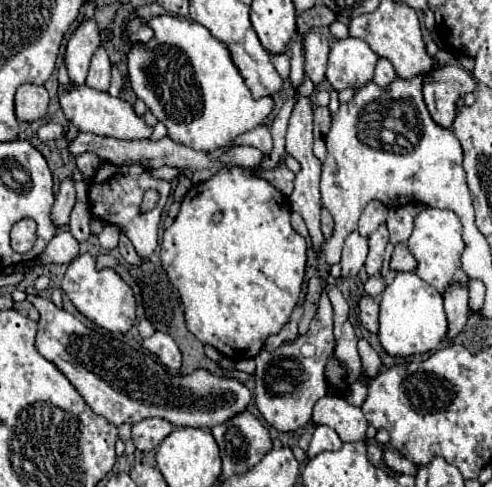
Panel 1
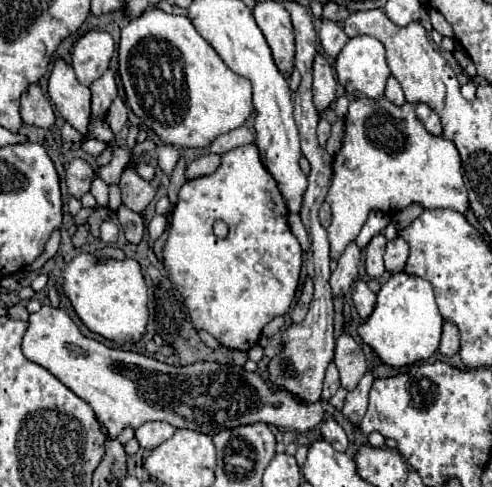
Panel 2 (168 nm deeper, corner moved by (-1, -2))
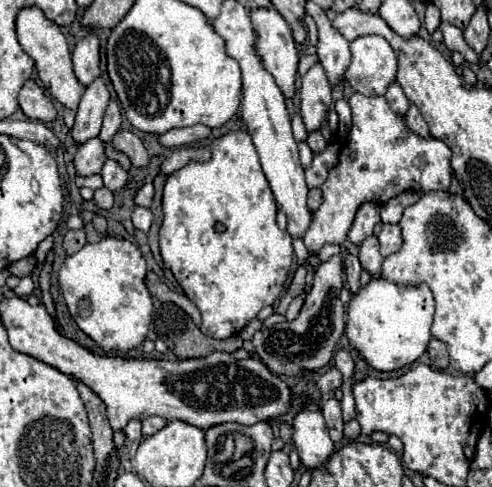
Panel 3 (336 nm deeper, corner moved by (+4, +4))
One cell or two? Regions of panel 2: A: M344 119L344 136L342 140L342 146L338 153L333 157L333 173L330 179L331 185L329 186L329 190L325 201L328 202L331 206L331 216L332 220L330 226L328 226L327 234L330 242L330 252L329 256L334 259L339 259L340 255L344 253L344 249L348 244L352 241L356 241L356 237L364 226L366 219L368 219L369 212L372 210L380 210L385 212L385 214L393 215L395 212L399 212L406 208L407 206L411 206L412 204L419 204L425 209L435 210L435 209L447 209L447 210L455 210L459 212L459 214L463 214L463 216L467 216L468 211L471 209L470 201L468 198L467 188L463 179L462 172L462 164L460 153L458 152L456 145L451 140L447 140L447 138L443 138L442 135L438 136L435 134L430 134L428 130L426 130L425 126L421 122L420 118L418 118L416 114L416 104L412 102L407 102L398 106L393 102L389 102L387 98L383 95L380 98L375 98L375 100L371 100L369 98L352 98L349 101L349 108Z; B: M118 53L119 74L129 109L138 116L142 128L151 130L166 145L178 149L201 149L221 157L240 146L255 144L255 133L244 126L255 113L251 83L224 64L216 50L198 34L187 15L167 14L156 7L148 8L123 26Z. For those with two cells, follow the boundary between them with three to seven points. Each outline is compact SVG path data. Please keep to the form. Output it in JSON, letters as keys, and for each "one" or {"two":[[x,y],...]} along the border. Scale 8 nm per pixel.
{"A":"one","B":{"two":[[243,125],[218,135],[209,144],[208,150]]}}

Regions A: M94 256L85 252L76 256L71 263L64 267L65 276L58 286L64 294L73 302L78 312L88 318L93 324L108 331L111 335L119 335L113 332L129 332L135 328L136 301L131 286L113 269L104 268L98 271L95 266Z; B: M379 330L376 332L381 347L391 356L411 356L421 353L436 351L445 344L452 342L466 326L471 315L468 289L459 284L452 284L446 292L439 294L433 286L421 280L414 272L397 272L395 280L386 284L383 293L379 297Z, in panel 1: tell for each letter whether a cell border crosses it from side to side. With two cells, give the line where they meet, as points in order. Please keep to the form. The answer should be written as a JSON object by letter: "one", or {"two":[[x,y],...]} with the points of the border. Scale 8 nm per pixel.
{"A":"one","B":{"two":[[442,295],[447,322],[445,337],[447,341]]}}

